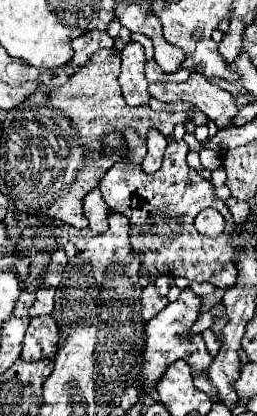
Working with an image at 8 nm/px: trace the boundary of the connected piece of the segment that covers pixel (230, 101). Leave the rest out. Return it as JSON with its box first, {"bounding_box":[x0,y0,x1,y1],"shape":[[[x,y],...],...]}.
{"bounding_box":[149,73,239,129],"shape":[[[191,73],[191,77],[185,83],[151,83],[149,93],[151,97],[163,103],[193,103],[219,129],[233,127],[233,119],[239,113],[237,101],[231,97],[231,93],[223,91],[219,85],[207,81],[197,73]]]}

